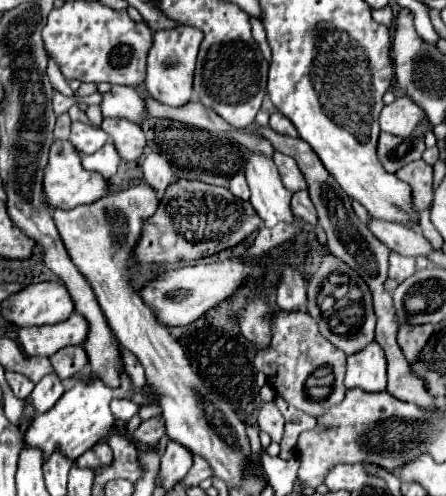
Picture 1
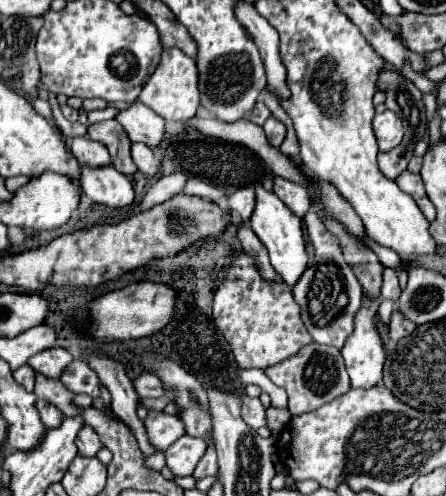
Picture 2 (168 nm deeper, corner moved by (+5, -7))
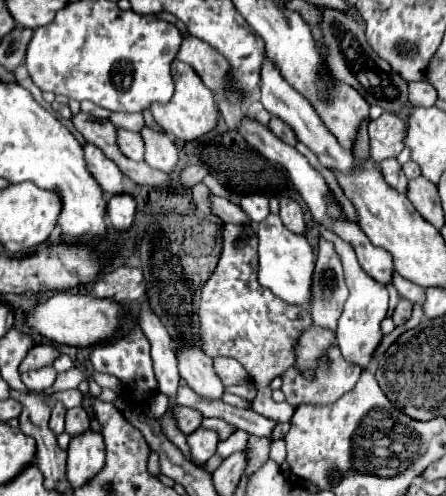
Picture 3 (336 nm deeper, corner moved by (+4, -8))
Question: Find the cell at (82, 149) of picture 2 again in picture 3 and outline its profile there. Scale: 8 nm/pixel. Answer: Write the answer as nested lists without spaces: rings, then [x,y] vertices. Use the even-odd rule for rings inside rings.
[[[84,144],[84,160],[86,160],[88,172],[94,176],[94,180],[102,186],[104,192],[108,194],[124,192],[122,172],[110,158],[104,156],[100,148],[96,148],[94,144]]]

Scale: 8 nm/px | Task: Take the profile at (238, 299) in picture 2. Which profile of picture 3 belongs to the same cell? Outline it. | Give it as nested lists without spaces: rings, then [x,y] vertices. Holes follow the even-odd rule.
[[[224,224],[222,236],[224,236],[222,256],[220,256],[220,262],[218,262],[214,274],[202,288],[202,300],[200,300],[200,310],[198,310],[200,330],[202,330],[202,338],[204,338],[204,352],[212,358],[214,356],[236,358],[246,368],[246,372],[252,376],[254,384],[258,386],[258,396],[254,400],[254,412],[258,412],[270,420],[278,420],[278,424],[290,422],[294,408],[288,402],[274,402],[272,390],[268,384],[272,382],[272,378],[282,376],[282,372],[296,362],[298,340],[300,340],[302,332],[306,332],[306,328],[310,328],[310,324],[312,324],[310,310],[302,308],[302,306],[286,304],[284,300],[278,300],[278,296],[274,296],[268,288],[262,288],[258,284],[258,252],[256,252],[258,236],[256,236],[254,226],[250,228],[250,226],[238,226],[238,224]]]

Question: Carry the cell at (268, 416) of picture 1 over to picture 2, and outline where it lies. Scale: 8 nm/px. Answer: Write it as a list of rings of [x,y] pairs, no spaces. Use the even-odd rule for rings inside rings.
[[[245,397],[245,399],[243,399],[241,415],[243,415],[243,419],[245,419],[253,429],[265,427],[265,407],[261,405],[261,401],[259,401],[259,399]]]

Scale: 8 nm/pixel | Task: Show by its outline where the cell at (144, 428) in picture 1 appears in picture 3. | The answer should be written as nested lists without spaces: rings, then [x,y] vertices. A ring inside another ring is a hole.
[[[170,406],[170,410],[174,412],[174,420],[178,420],[178,428],[180,428],[182,434],[192,434],[202,422],[202,414],[194,408]]]

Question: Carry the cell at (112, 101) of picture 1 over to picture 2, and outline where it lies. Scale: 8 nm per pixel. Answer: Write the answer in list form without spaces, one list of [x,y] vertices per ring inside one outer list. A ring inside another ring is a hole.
[[[135,101],[129,109],[123,109],[117,115],[117,121],[123,125],[131,141],[141,141],[151,149],[157,149],[165,135],[165,119],[145,107],[141,101]]]

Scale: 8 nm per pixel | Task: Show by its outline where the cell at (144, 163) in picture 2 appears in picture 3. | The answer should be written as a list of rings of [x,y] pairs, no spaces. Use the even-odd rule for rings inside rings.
[[[118,130],[118,146],[124,156],[132,160],[144,160],[144,142],[142,136],[128,130]]]

